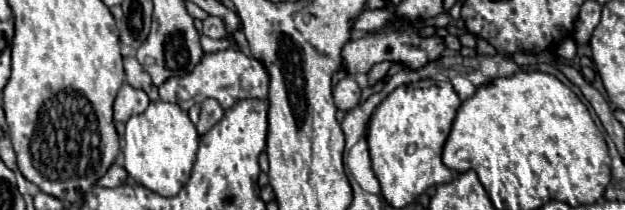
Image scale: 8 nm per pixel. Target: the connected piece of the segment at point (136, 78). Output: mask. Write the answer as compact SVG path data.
M123 58L123 64L125 64L127 82L129 82L133 88L139 88L139 90L149 92L149 90L151 90L151 76L143 70L143 66L141 66L135 58Z

